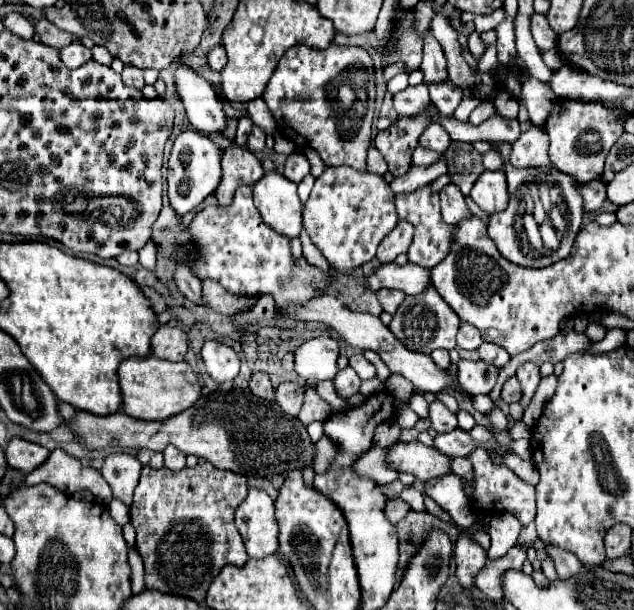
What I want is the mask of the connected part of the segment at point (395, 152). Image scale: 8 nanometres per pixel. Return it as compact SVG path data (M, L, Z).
M428 105L424 113L416 117L402 117L392 123L384 133L376 135L376 149L384 155L388 171L394 177L400 177L408 171L412 163L412 151L418 145L422 131L430 125L428 113L436 111L434 105Z

